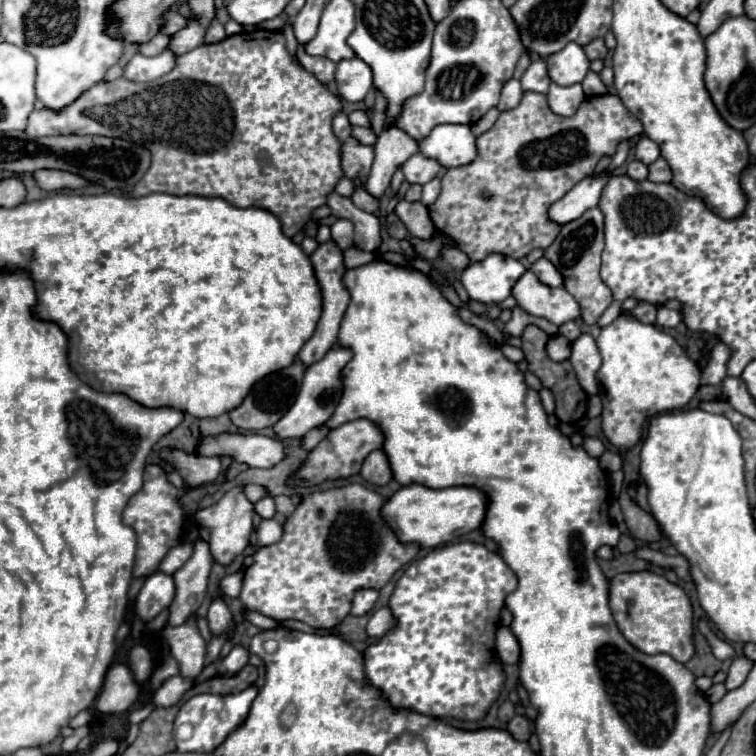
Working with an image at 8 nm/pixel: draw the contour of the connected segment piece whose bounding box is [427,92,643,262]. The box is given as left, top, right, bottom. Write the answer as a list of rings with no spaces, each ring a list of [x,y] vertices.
[[[525,92],[525,94],[523,94],[523,100],[519,102],[517,108],[507,110],[507,112],[501,112],[499,118],[497,118],[497,122],[495,122],[495,126],[477,138],[477,158],[475,158],[471,164],[457,166],[457,168],[449,168],[449,170],[445,172],[445,176],[443,176],[443,180],[441,180],[441,194],[439,194],[439,198],[427,208],[427,210],[429,210],[429,216],[431,216],[431,222],[433,222],[435,230],[437,230],[437,232],[443,232],[445,236],[449,236],[449,238],[455,242],[455,246],[457,246],[461,252],[465,252],[465,254],[469,256],[471,262],[479,262],[479,260],[483,260],[483,258],[485,258],[487,254],[491,254],[491,252],[501,252],[501,254],[505,254],[505,256],[511,256],[511,258],[517,258],[517,260],[519,260],[519,258],[527,256],[531,250],[535,250],[535,248],[543,248],[543,250],[545,250],[545,248],[557,238],[557,234],[559,234],[559,230],[561,230],[561,226],[559,226],[557,222],[549,220],[549,208],[551,208],[557,200],[561,200],[579,180],[583,180],[585,176],[593,174],[593,170],[595,170],[595,166],[597,166],[597,162],[599,162],[599,158],[601,158],[603,154],[613,156],[613,154],[615,154],[615,146],[617,146],[623,138],[633,138],[633,136],[637,136],[637,134],[641,134],[641,132],[643,132],[641,122],[639,122],[635,116],[631,118],[631,112],[625,108],[625,104],[619,100],[619,96],[605,94],[605,96],[591,96],[591,98],[585,98],[583,104],[579,106],[579,110],[575,112],[575,116],[563,118],[563,116],[557,116],[557,114],[553,114],[553,112],[549,110],[545,94]]]

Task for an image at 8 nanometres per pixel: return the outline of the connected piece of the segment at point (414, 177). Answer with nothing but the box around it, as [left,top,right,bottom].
[403,154,441,184]

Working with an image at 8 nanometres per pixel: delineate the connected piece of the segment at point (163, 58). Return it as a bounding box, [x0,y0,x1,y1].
[123,48,177,82]

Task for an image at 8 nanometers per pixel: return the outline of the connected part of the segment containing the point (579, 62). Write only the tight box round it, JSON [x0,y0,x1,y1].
[547,42,589,86]

